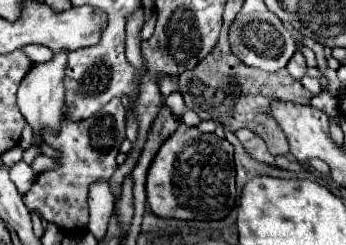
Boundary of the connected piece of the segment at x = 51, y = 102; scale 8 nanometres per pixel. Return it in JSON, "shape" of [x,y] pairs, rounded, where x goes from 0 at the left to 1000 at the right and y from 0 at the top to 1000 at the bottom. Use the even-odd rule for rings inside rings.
{"shape":[[[162,212],[150,245],[127,261],[92,261],[69,327],[52,359],[52,441],[75,498],[92,514],[98,539],[116,547],[121,522],[168,522],[173,482],[185,465],[185,286],[191,286],[191,220],[197,212]]]}

